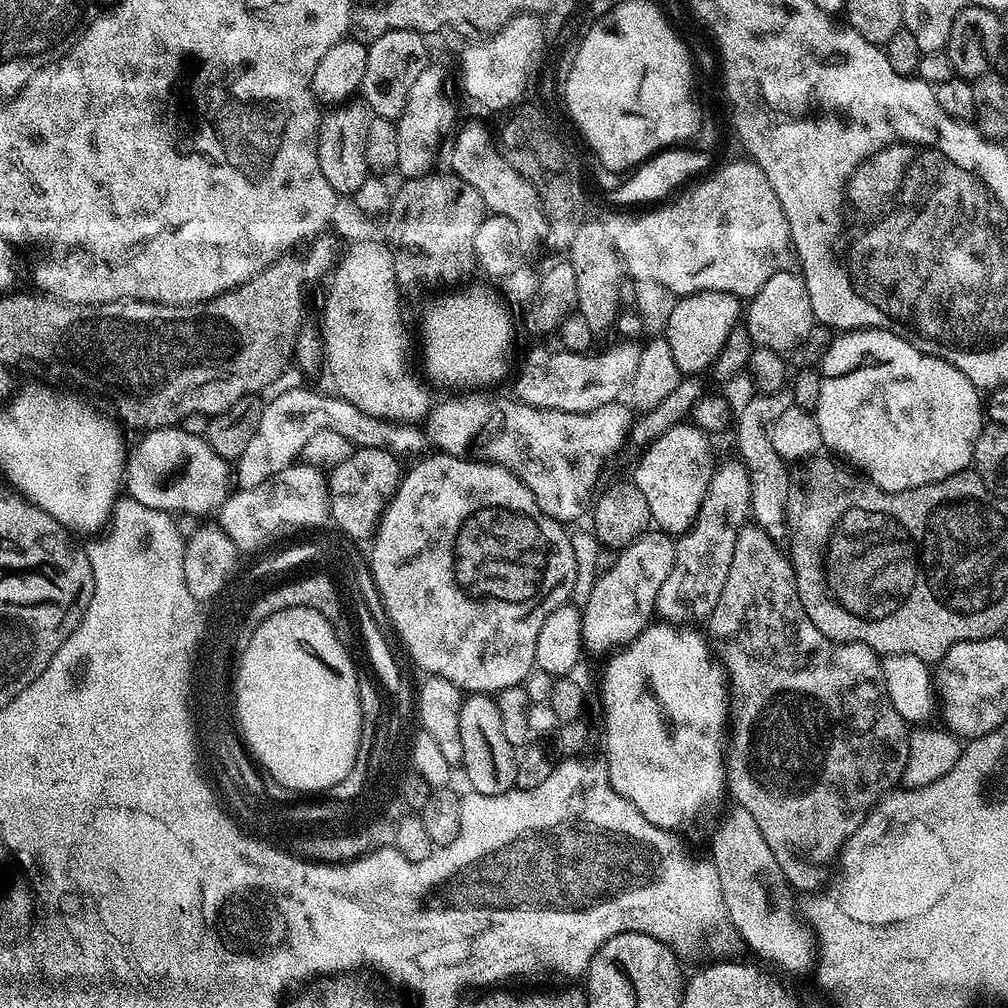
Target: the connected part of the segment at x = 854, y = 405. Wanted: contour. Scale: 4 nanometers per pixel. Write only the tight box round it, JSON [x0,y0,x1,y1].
[814,328,986,492]

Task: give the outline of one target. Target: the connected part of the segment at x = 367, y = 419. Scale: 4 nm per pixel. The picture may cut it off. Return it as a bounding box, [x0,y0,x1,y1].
[234,386,424,490]

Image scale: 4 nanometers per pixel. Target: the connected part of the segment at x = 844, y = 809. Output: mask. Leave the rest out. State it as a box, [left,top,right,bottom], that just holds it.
[707,526,910,889]

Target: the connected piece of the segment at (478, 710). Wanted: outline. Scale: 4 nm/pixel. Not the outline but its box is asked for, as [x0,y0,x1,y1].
[459,694,517,794]

